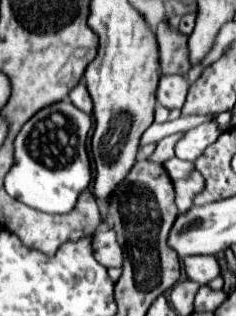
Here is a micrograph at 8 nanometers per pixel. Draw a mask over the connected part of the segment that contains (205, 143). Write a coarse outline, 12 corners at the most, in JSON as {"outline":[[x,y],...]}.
{"outline":[[215,121],[203,123],[175,145],[175,157],[195,161],[219,137]]}

